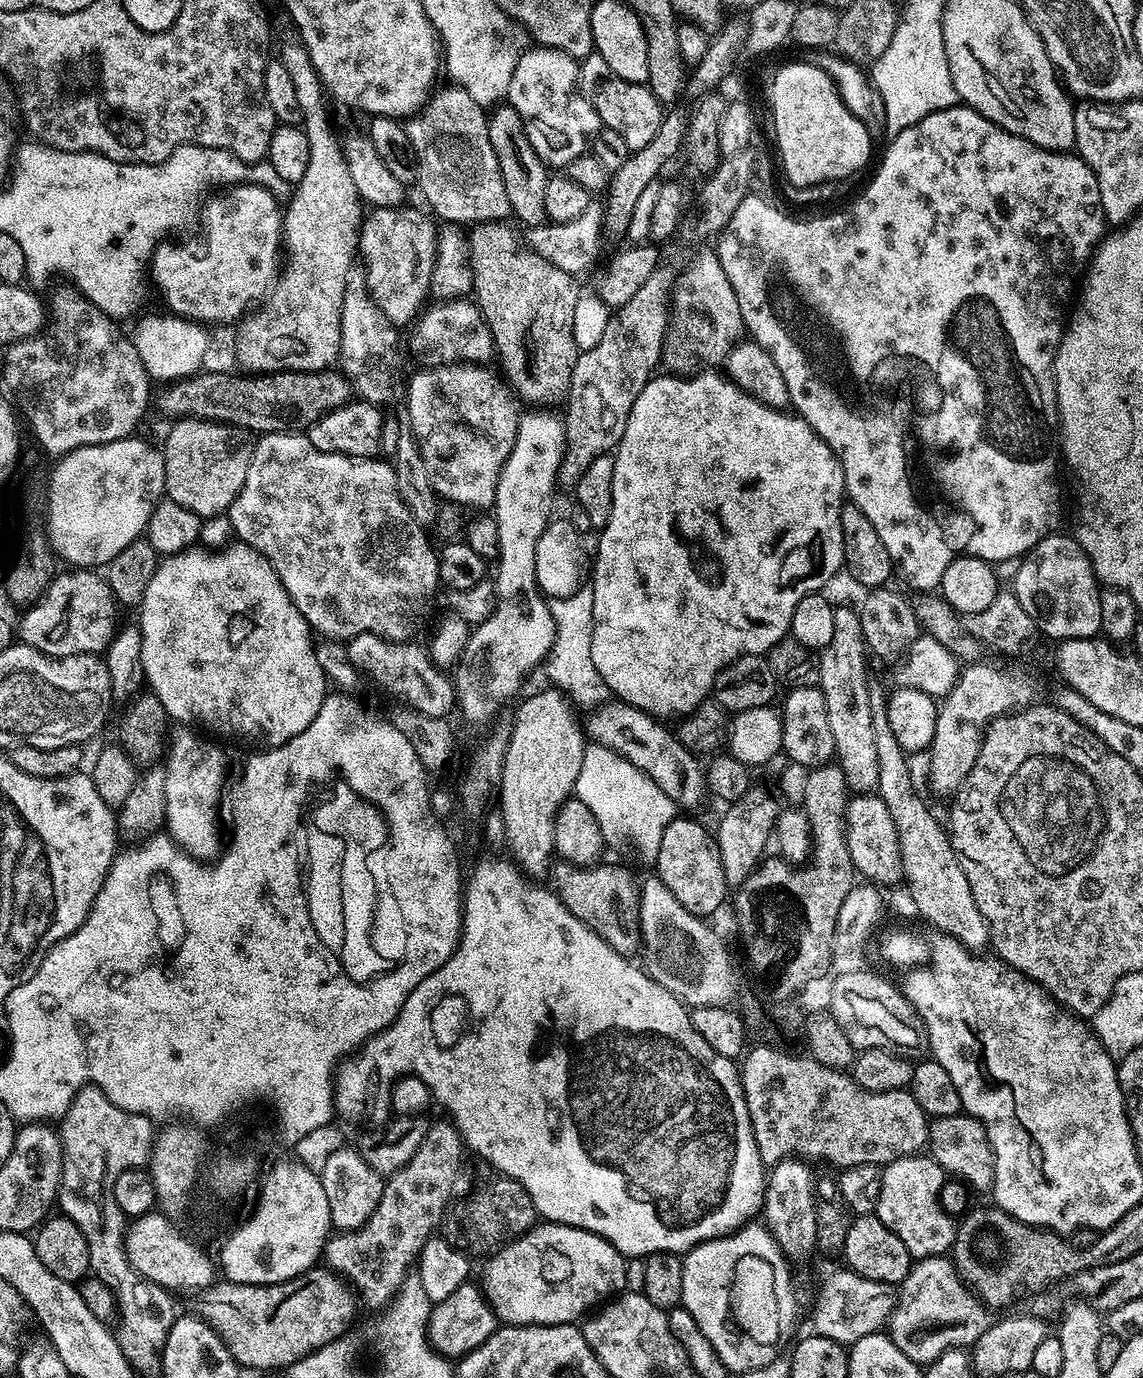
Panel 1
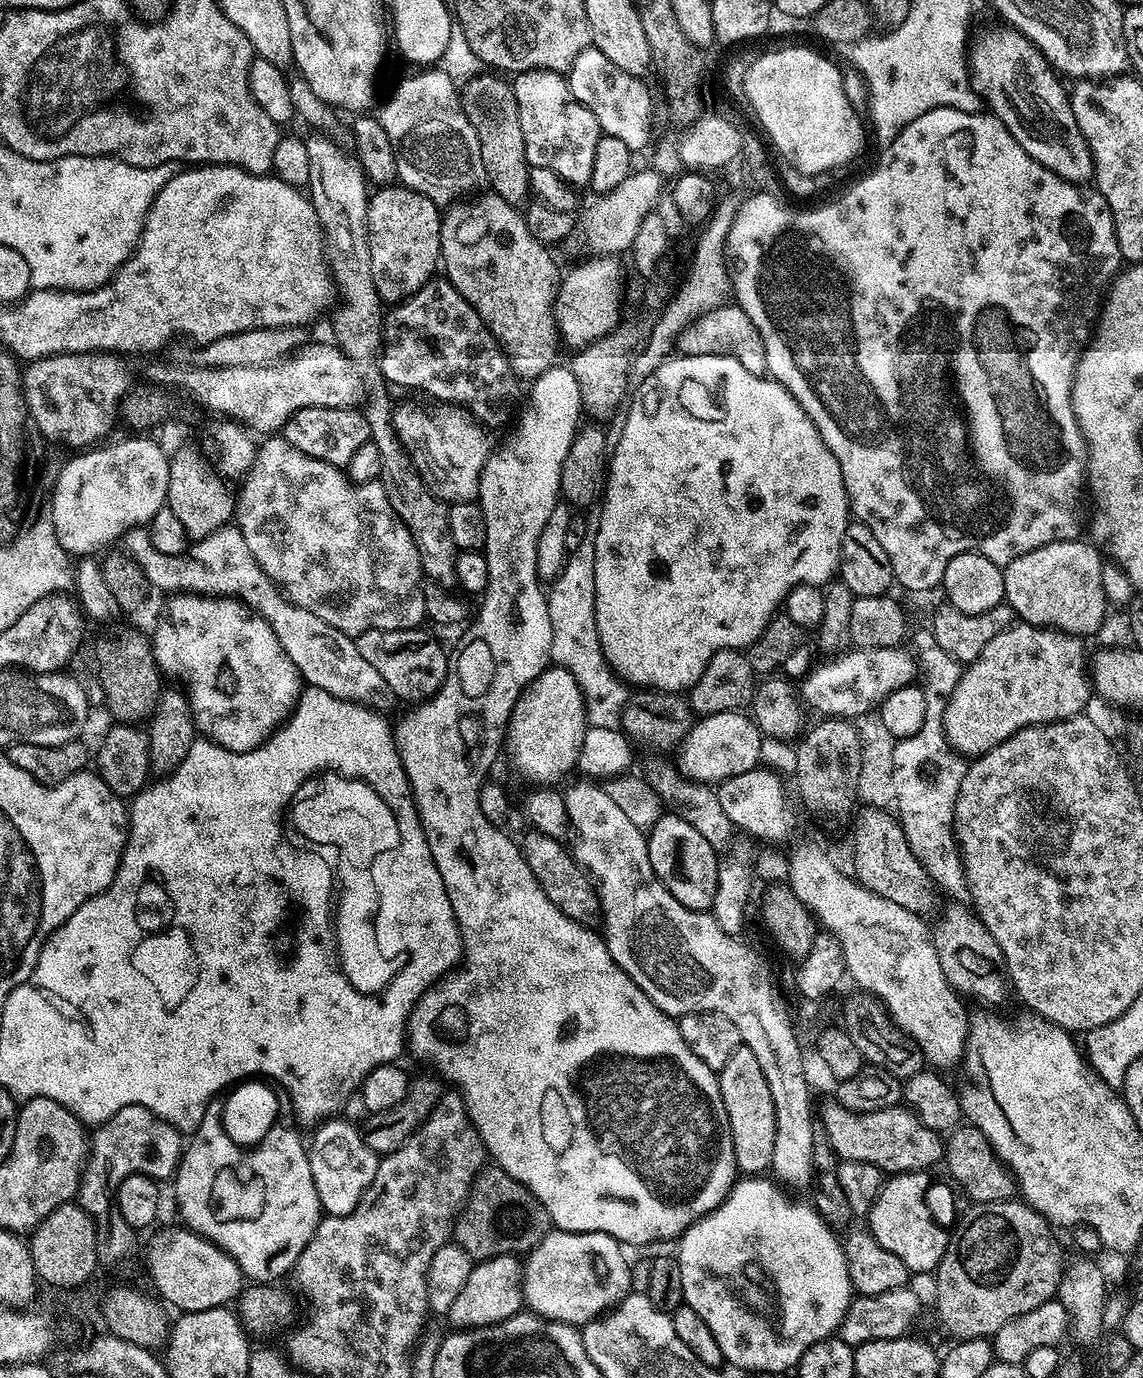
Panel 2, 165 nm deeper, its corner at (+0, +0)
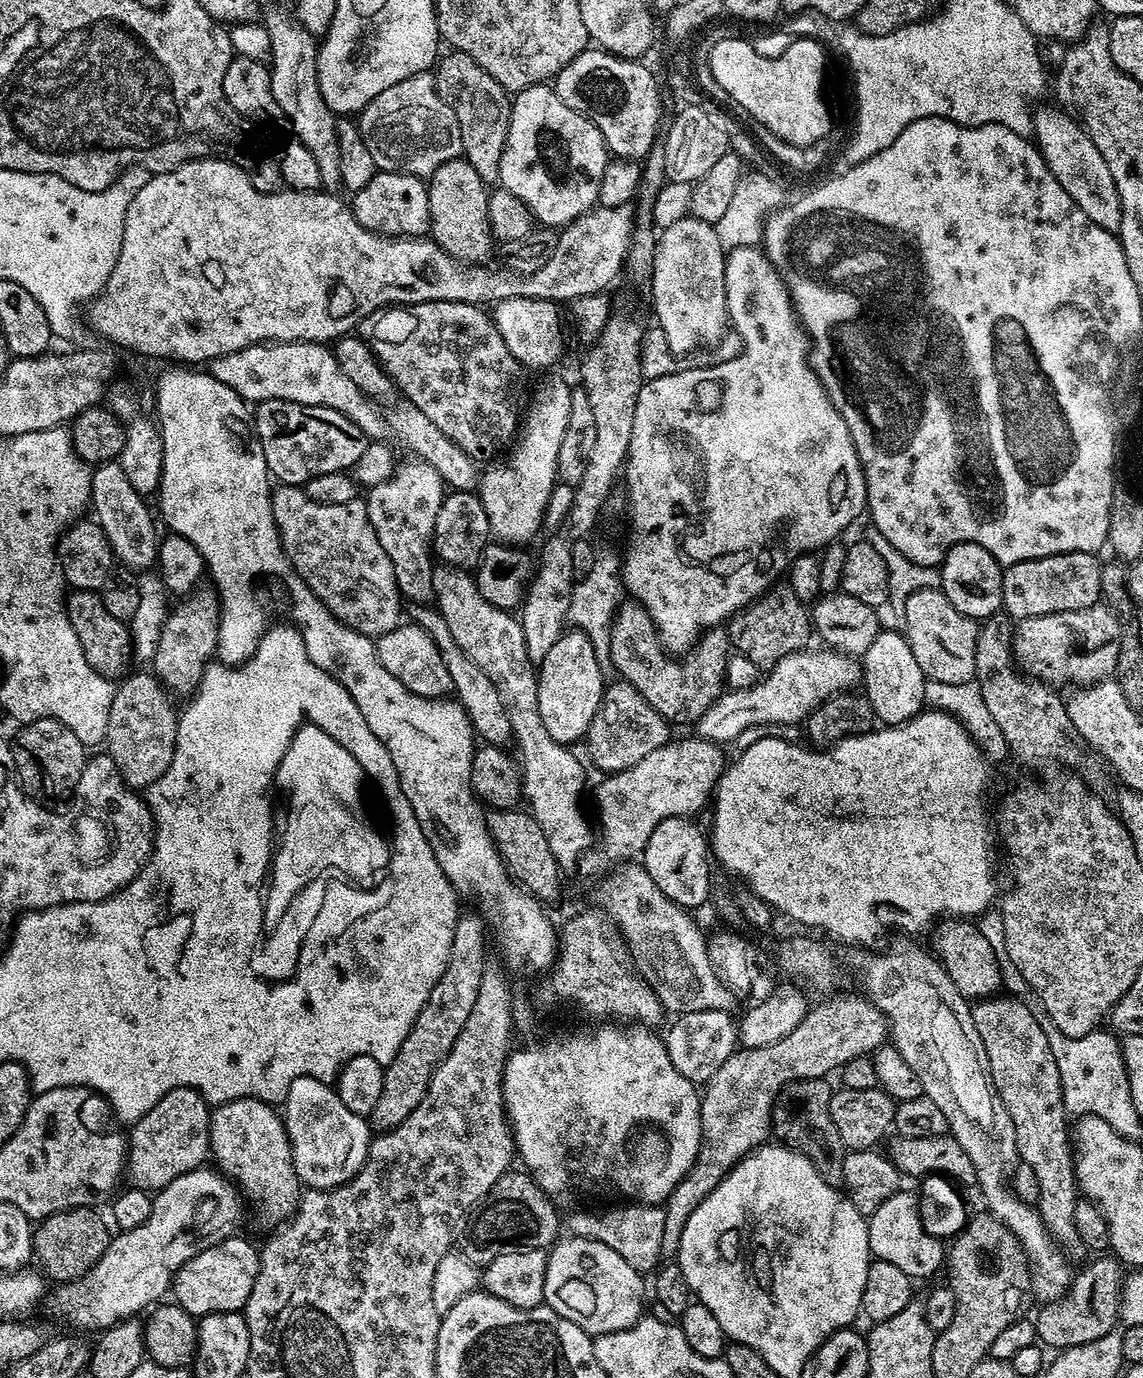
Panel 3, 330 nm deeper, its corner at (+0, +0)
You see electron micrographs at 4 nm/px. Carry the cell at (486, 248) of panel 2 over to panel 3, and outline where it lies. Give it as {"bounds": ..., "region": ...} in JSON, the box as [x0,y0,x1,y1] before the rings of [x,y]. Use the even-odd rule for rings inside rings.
{"bounds":[428,158,494,264],"region":[[[457,158],[439,167],[428,184],[431,226],[429,233],[444,252],[463,264],[483,263],[494,248],[488,217],[487,185],[468,162]]]}

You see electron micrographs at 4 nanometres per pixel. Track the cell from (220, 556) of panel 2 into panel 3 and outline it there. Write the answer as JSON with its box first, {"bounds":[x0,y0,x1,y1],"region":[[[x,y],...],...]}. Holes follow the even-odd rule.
{"bounds":[90,461,158,570],"region":[[[107,461],[105,463],[101,463],[92,473],[92,494],[90,497],[92,507],[94,506],[96,513],[95,517],[97,520],[97,523],[99,524],[100,528],[103,530],[103,532],[107,536],[107,540],[111,543],[111,548],[113,555],[120,561],[120,559],[128,566],[132,568],[144,568],[140,570],[146,570],[149,568],[146,568],[148,566],[153,567],[156,564],[156,554],[158,551],[158,535],[156,536],[156,526],[154,524],[154,520],[143,500],[143,495],[141,493],[138,493],[136,490],[134,490],[134,486],[130,485],[130,480],[125,474],[125,470],[121,465],[119,464],[119,461]]]}

